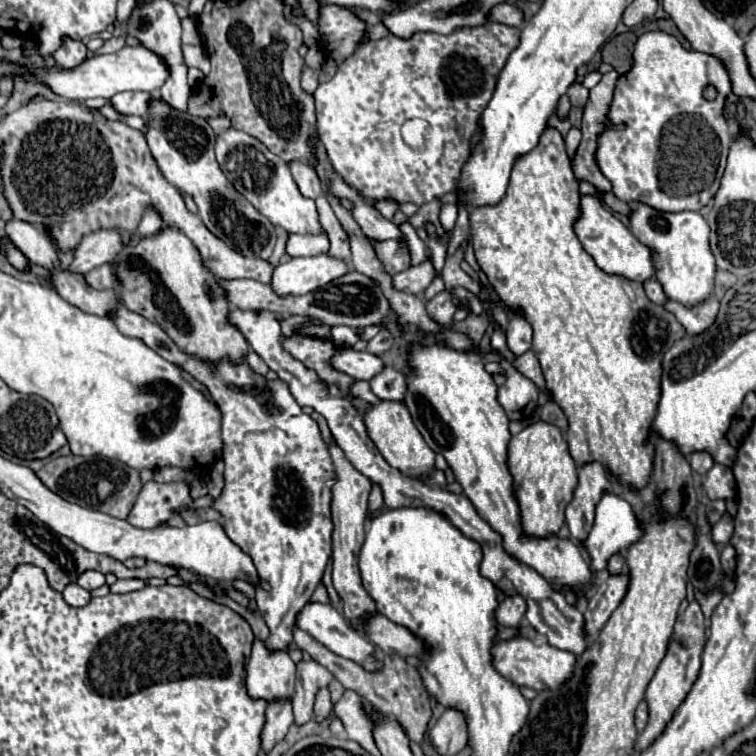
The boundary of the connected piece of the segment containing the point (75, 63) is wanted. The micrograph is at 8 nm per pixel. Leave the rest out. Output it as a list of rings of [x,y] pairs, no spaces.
[[[64,40],[64,48],[60,48],[60,52],[56,52],[54,60],[58,62],[58,66],[62,66],[66,70],[74,70],[86,60],[86,54],[88,54],[88,50],[82,42]]]

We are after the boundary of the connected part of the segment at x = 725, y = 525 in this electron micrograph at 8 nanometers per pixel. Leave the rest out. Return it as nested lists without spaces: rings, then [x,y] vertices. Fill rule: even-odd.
[[[724,514],[724,516],[712,526],[712,540],[728,544],[728,540],[730,540],[730,536],[732,536],[732,530],[734,530],[732,516],[730,516],[730,514]]]

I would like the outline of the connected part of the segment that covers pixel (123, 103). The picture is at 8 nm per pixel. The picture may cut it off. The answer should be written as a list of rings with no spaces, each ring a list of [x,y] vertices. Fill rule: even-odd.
[[[120,92],[112,100],[112,106],[120,114],[134,114],[134,116],[146,116],[150,110],[154,94],[152,92]]]

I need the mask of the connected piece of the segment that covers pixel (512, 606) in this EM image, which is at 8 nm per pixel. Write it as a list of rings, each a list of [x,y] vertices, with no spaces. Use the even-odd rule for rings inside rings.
[[[520,594],[508,596],[496,610],[496,622],[502,626],[518,626],[526,614],[526,600]]]

